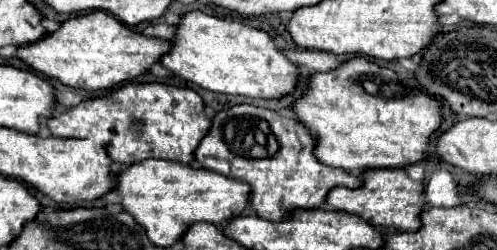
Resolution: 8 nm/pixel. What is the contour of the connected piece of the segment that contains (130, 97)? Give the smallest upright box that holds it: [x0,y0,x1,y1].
[48,83,210,167]

